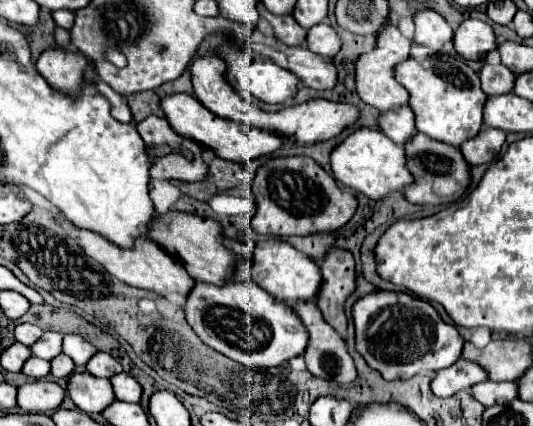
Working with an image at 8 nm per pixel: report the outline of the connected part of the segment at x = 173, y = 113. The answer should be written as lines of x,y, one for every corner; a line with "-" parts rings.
171,94
171,96
163,96
161,100
161,108
171,124
171,128
181,134
183,138
195,140
203,146
207,146
209,150
215,152
215,156
225,158
229,162
239,162
239,164
247,164
255,158
261,156
269,156
273,152
277,152
279,148
283,148
287,142
291,142
289,138
283,138
279,134
261,130
257,126
251,124
241,124
241,122
233,122
233,120
225,120
215,116
213,112
209,112
195,96
189,94

